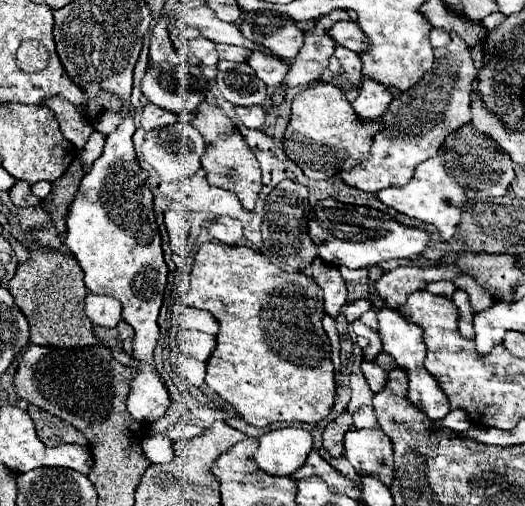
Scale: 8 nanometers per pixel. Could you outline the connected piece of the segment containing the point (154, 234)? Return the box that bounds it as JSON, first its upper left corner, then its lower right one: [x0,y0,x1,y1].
[65,116,169,420]

